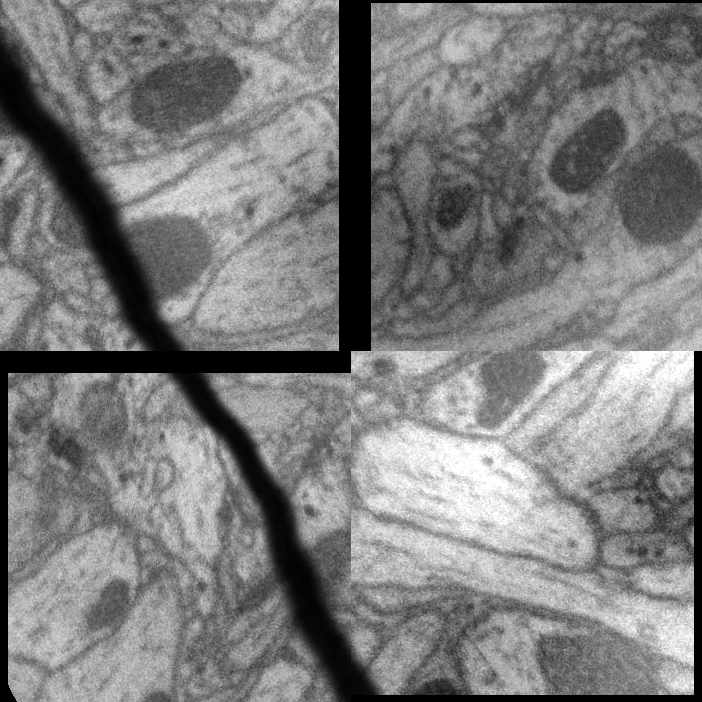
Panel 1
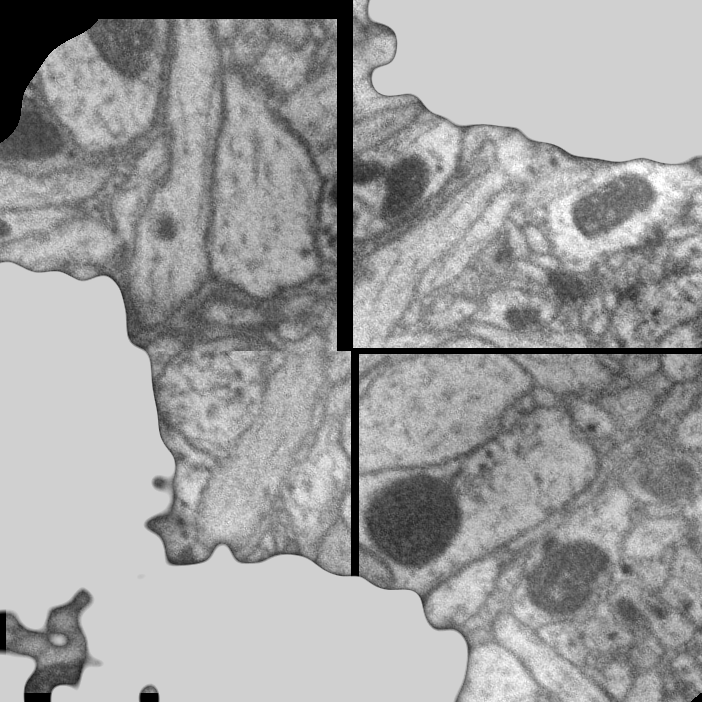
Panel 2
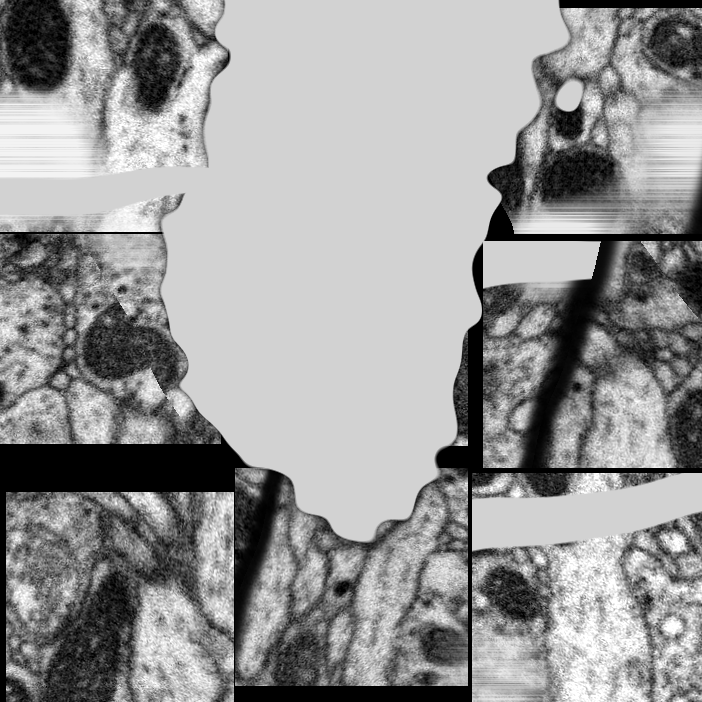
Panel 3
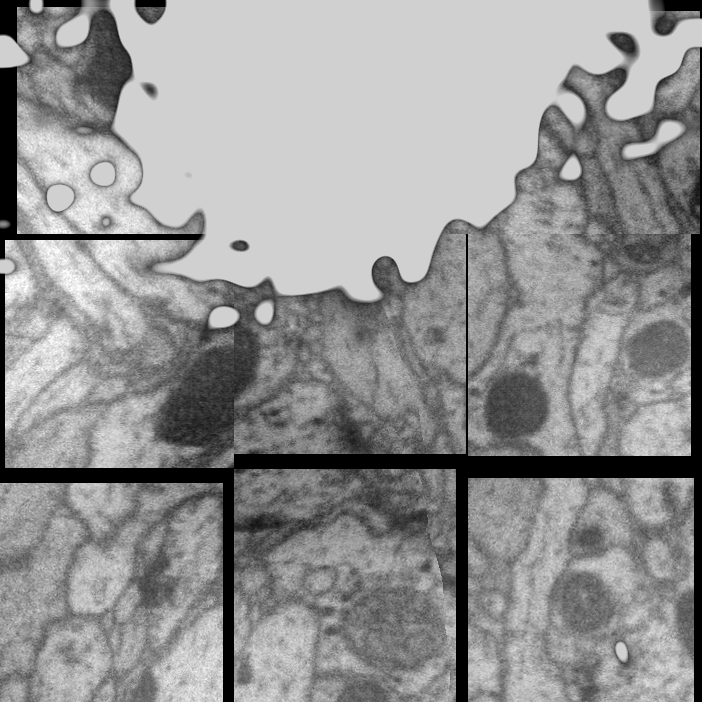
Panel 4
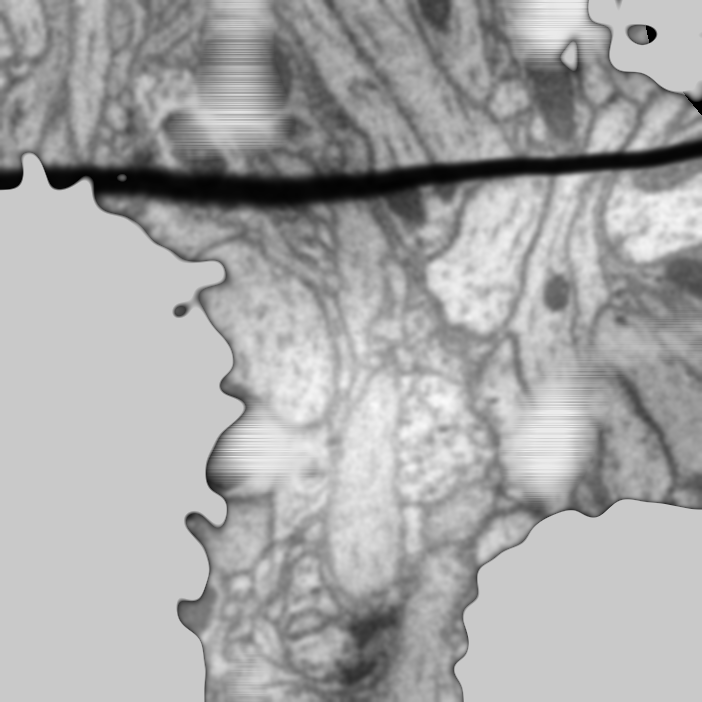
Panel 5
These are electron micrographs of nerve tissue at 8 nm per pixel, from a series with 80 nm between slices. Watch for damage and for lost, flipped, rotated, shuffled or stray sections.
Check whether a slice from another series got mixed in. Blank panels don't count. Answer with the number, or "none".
3

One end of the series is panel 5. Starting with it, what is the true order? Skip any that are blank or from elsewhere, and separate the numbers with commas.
5, 2, 1, 4

